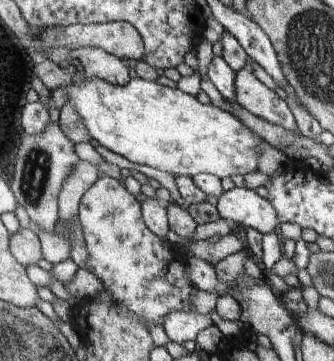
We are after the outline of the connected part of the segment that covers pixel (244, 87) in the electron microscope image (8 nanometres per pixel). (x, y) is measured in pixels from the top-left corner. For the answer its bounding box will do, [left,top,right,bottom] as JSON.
[236,67,297,131]

